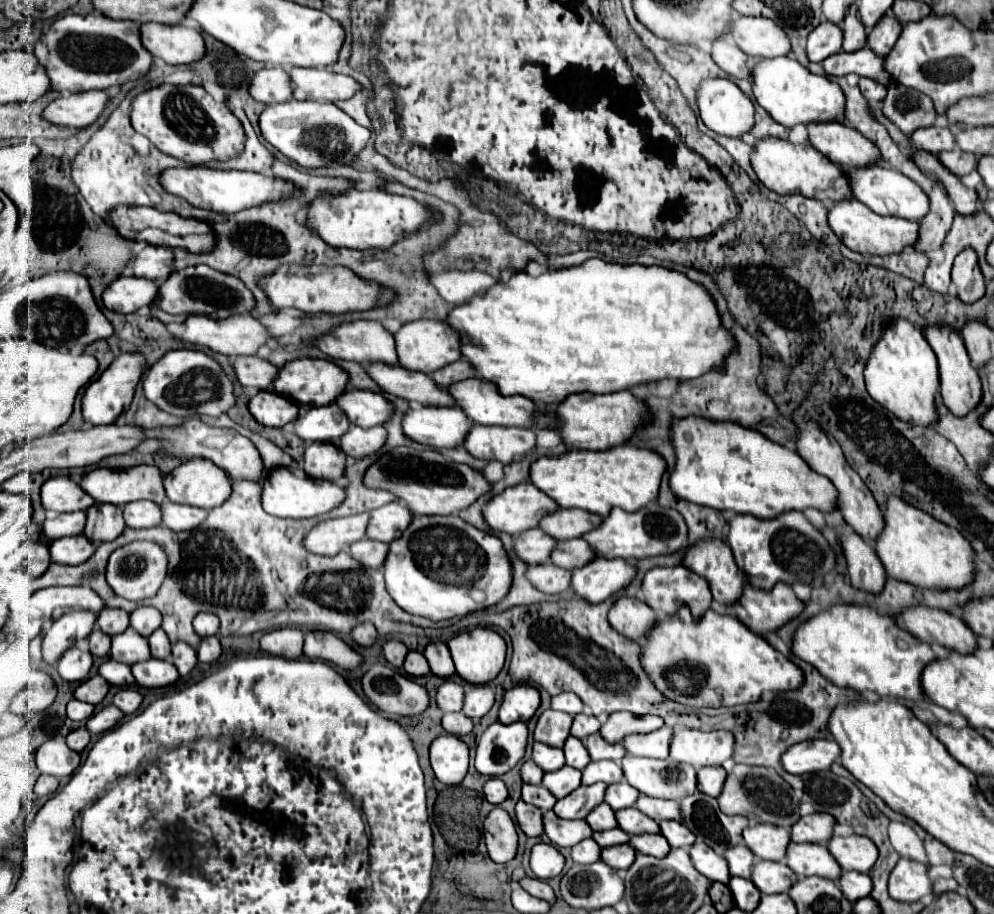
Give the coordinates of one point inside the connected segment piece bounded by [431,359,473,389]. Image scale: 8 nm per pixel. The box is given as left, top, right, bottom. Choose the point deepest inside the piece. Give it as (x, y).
(457, 371)

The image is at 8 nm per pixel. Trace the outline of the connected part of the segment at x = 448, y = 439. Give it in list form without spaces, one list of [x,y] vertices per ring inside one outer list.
[[[413,405],[401,421],[403,433],[429,447],[457,447],[469,431],[469,419],[459,407]]]

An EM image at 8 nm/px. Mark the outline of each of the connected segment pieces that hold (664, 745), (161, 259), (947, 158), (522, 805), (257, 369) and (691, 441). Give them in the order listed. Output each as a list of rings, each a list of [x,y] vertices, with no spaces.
[[[661,727],[653,733],[645,735],[627,735],[623,739],[623,747],[629,755],[637,757],[655,757],[655,759],[665,759],[669,755],[669,739],[671,739],[671,727]]]
[[[145,245],[139,251],[139,257],[133,257],[127,263],[127,269],[131,269],[133,277],[145,277],[151,281],[167,279],[173,269],[173,253],[165,247]]]
[[[953,149],[953,151],[941,151],[937,155],[937,159],[941,161],[941,165],[945,169],[949,169],[953,175],[967,175],[975,169],[977,161],[975,161],[975,155],[971,153],[965,153],[961,149]]]
[[[517,801],[515,805],[515,817],[519,823],[519,829],[527,835],[527,837],[539,837],[543,833],[543,823],[541,823],[541,809],[525,803],[525,801]]]
[[[251,355],[251,357],[233,357],[229,361],[233,365],[237,381],[243,387],[267,389],[273,383],[273,379],[277,377],[277,367],[265,359]]]
[[[683,417],[673,419],[671,425],[671,443],[675,449],[675,467],[669,477],[671,491],[685,501],[705,505],[717,511],[725,513],[747,513],[753,517],[777,517],[791,509],[819,509],[819,511],[831,511],[837,507],[837,489],[833,483],[809,469],[807,463],[793,451],[779,443],[773,443],[765,439],[759,431],[745,429],[739,423],[733,421],[709,421],[705,417]]]

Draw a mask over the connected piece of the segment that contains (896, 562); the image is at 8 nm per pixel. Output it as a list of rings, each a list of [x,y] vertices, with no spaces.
[[[889,495],[887,501],[881,505],[883,511],[883,531],[875,537],[875,553],[881,559],[885,571],[889,577],[895,579],[905,579],[907,583],[919,585],[919,587],[939,587],[939,589],[961,589],[963,585],[971,583],[973,579],[973,553],[971,553],[971,545],[969,541],[953,527],[933,519],[929,513],[921,511],[919,507],[907,503],[905,499],[897,497],[897,495]]]

